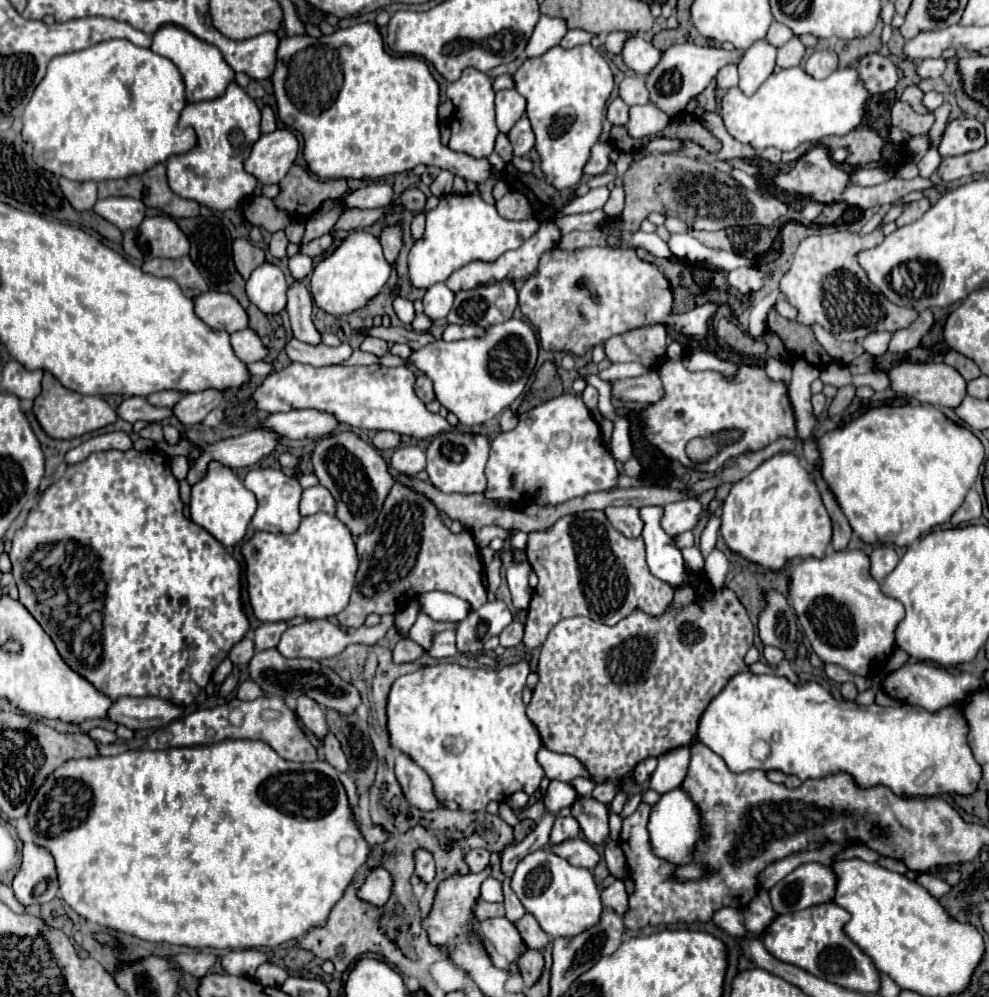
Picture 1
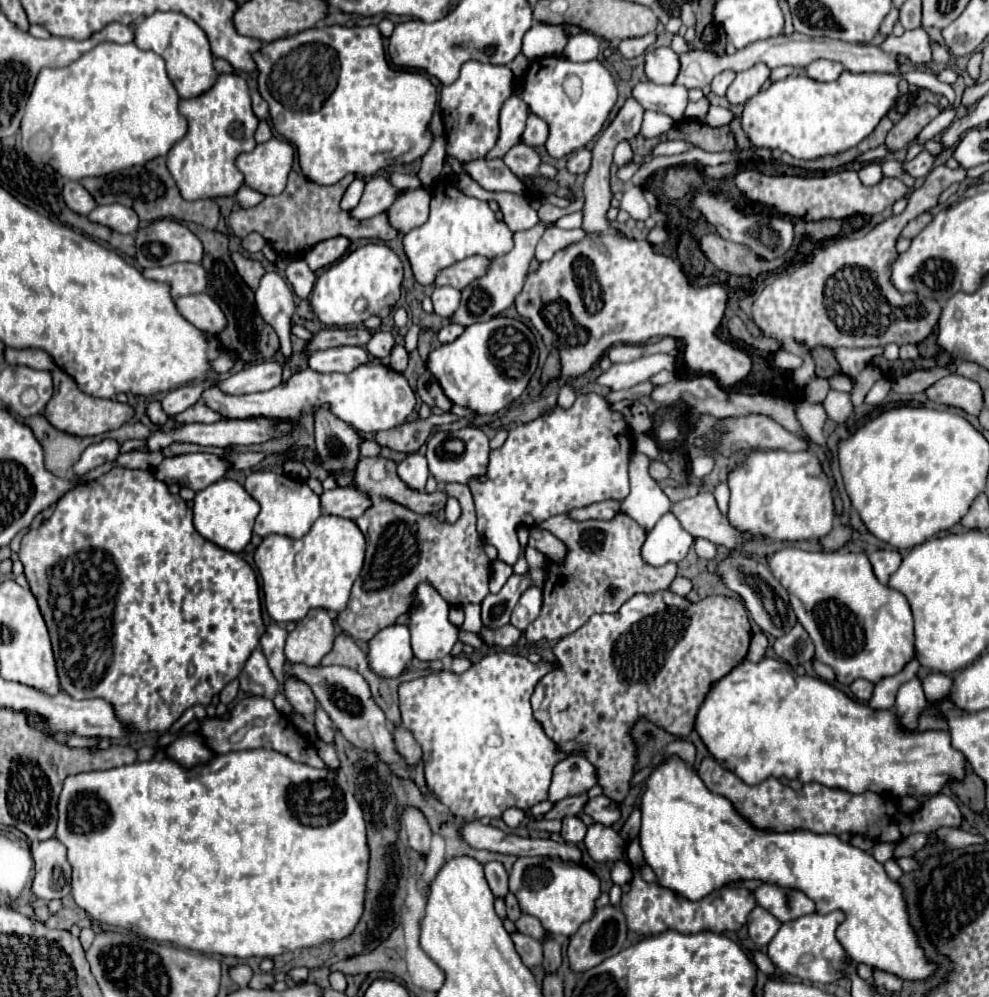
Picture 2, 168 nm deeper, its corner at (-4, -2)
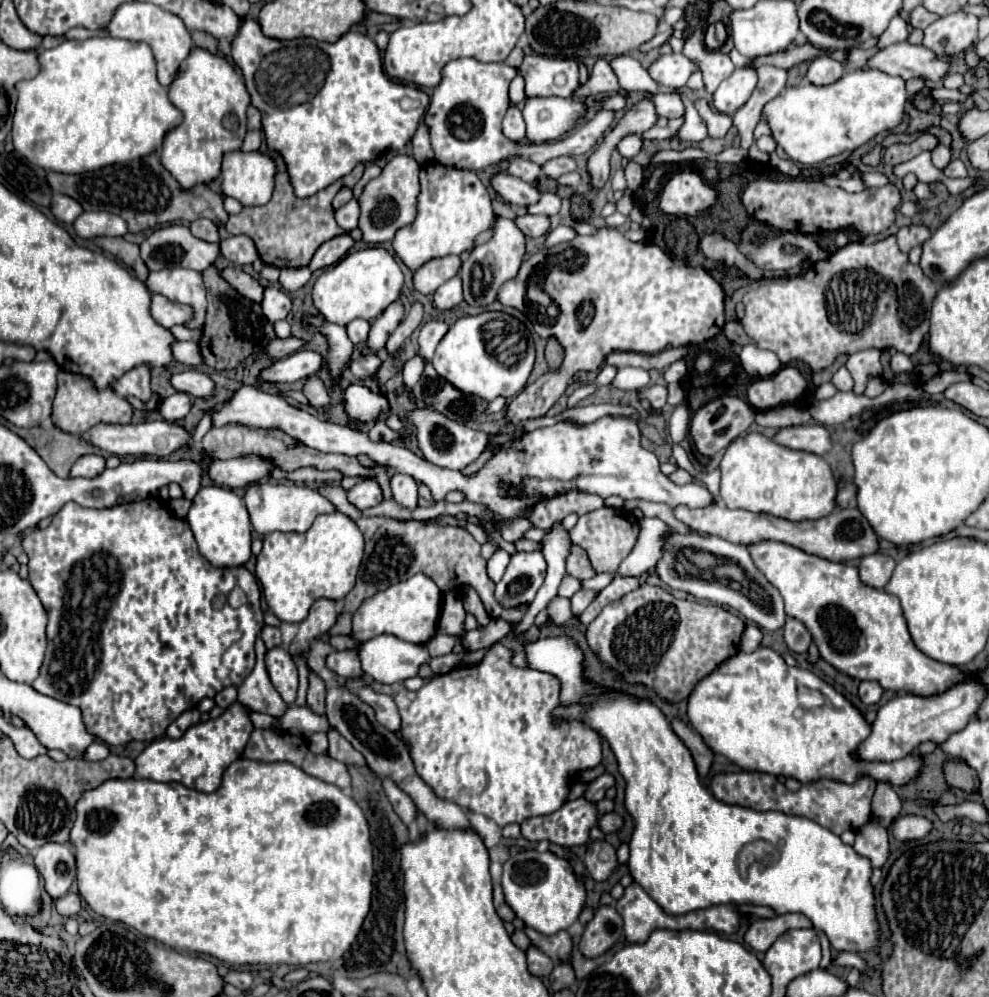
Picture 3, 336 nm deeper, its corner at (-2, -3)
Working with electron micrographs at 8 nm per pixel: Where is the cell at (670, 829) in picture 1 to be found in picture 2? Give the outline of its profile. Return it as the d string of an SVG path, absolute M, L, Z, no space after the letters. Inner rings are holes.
M669 757L661 761L647 777L645 791L641 795L641 831L639 845L643 849L643 861L653 869L657 883L673 893L699 901L735 881L759 879L761 883L789 887L805 893L815 903L819 915L841 909L845 921L839 923L835 935L841 947L855 963L865 963L875 969L883 969L901 979L927 979L933 973L933 963L927 963L923 949L917 947L915 933L907 921L905 901L901 897L901 887L897 881L891 881L875 857L851 843L841 841L837 835L813 833L807 829L795 831L763 831L753 827L729 799L723 795L711 793L697 771L689 767L681 757Z

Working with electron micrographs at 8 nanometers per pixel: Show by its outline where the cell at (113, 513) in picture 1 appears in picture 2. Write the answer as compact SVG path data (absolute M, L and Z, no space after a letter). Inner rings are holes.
M113 469L101 475L99 479L95 479L91 485L75 487L57 503L53 515L39 529L31 529L23 537L19 559L25 565L27 581L31 585L33 595L39 601L41 613L45 617L51 635L61 691L65 691L73 699L91 699L91 697L105 699L107 703L113 705L115 717L123 725L127 725L129 733L151 733L151 731L163 733L183 715L183 711L187 711L195 703L209 705L211 699L219 695L227 683L237 679L237 675L243 671L245 661L255 651L261 635L265 633L259 583L255 571L239 555L229 553L213 545L211 541L203 539L193 525L193 513L189 513L185 501L179 495L173 497L167 485L151 477L149 471Z

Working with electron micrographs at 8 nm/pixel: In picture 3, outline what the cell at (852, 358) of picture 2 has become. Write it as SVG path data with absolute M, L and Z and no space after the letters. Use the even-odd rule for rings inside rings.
M869 348L869 350L855 352L855 354L849 356L845 366L847 366L847 370L851 372L851 376L855 380L855 386L853 386L855 394L863 394L865 392L867 380L871 376L881 376L879 356L881 356L881 350L877 350L877 348Z

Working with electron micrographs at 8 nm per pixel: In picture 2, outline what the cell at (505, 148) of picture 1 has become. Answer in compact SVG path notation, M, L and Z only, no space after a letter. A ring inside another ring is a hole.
M525 143L511 147L503 161L517 177L533 177L541 165L541 157L537 155L537 151Z

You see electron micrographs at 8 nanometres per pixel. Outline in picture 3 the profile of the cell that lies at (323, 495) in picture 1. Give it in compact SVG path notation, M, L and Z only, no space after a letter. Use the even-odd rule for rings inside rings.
M363 480L361 484L355 484L351 490L347 490L347 500L359 510L367 510L371 506L377 506L383 500L383 494L377 482Z

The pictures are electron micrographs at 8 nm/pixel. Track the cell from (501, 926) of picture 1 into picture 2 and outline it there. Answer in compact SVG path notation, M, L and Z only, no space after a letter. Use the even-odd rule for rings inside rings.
M513 933L511 939L513 939L515 949L517 949L517 953L521 955L521 959L523 959L523 963L527 967L541 965L541 961L543 961L543 945L539 941L535 941L533 937L527 937L523 933Z

